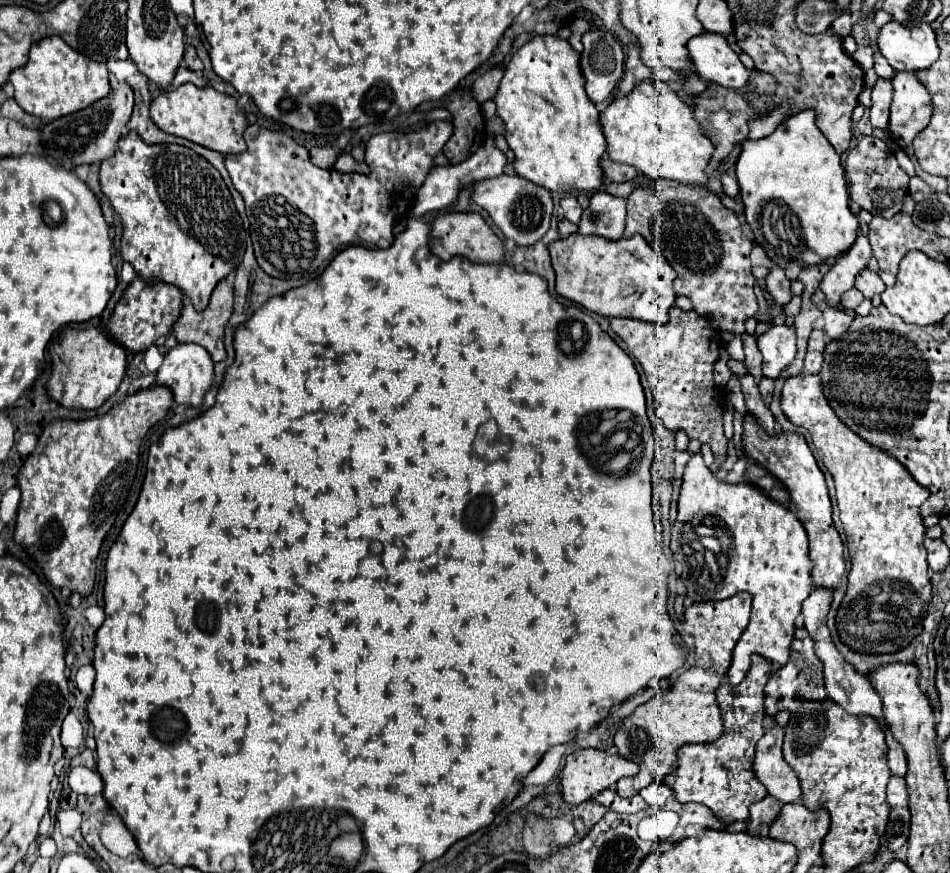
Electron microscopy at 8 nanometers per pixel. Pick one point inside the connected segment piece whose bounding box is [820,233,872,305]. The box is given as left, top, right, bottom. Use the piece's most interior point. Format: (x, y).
(840, 278)

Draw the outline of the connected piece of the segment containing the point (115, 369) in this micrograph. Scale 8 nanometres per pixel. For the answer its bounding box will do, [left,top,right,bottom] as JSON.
[48,327,126,409]

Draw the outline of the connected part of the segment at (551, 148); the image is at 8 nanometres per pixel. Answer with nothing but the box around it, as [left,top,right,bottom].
[494,35,606,193]

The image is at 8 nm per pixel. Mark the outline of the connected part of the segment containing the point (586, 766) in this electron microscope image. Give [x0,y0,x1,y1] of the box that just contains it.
[562,749,638,805]

